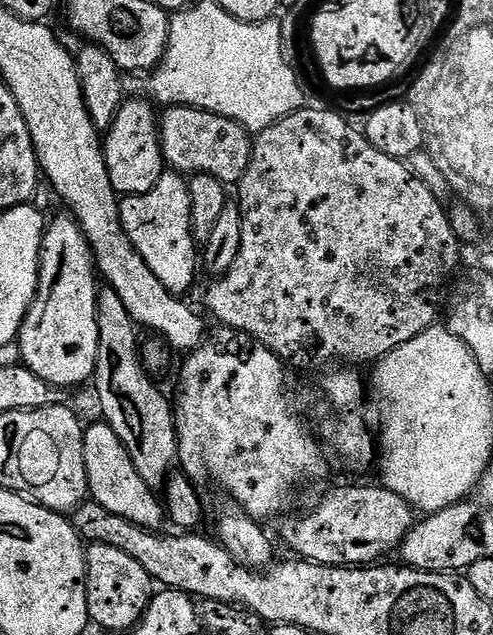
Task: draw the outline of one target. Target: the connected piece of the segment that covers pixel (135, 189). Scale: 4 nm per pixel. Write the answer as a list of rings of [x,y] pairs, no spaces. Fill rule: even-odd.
[[[134,96],[114,116],[114,124],[103,139],[103,150],[110,182],[118,196],[148,193],[166,170],[161,150],[159,121],[155,105],[147,98]]]

